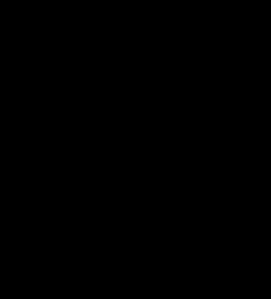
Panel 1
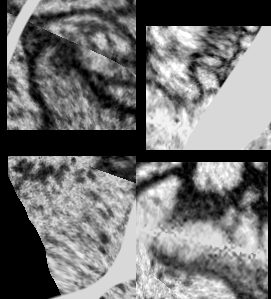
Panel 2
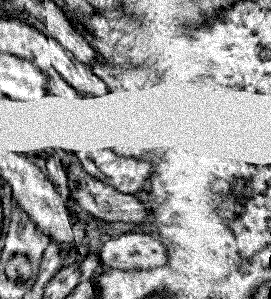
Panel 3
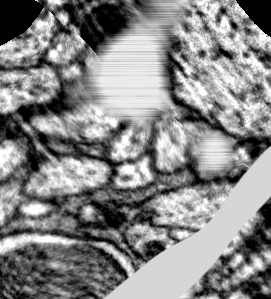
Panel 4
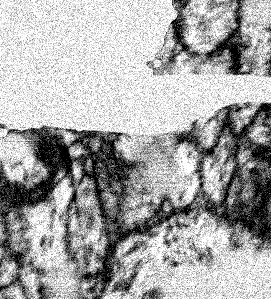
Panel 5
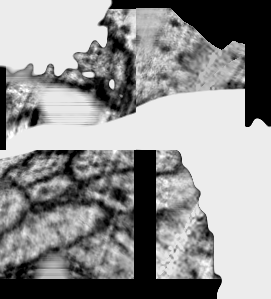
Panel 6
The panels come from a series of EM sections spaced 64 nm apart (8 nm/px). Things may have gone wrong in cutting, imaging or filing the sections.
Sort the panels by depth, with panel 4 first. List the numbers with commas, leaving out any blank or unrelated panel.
4, 5, 3, 6, 2

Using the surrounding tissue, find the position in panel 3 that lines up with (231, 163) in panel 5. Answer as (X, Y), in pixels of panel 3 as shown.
(139, 70)

